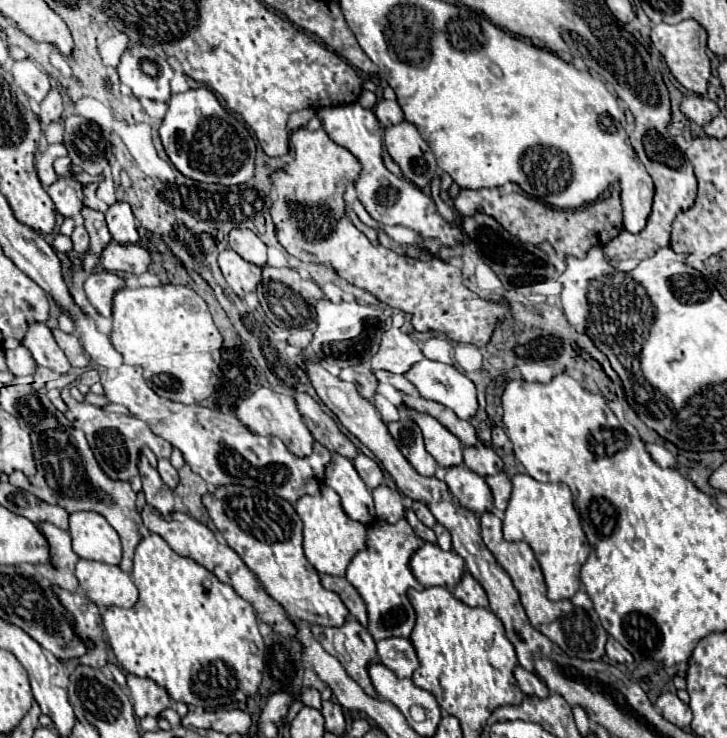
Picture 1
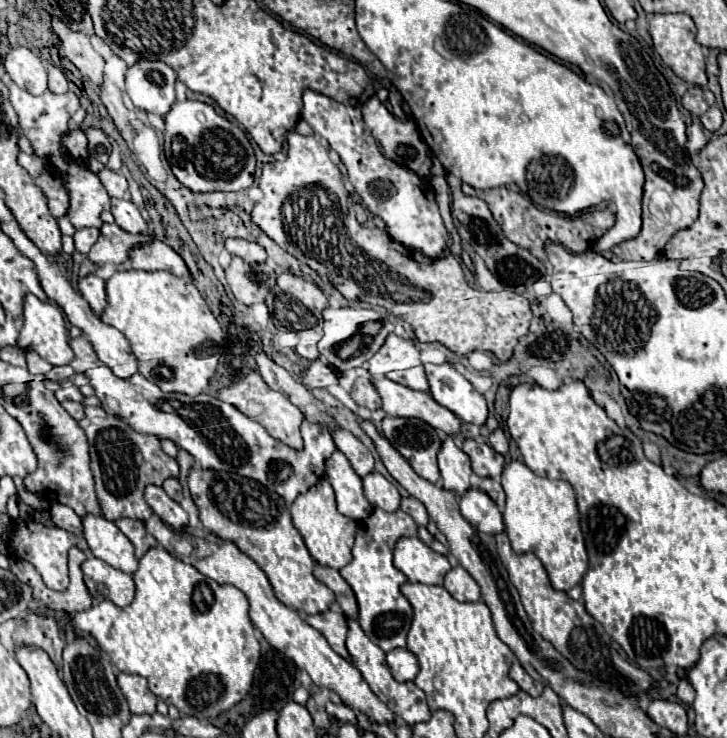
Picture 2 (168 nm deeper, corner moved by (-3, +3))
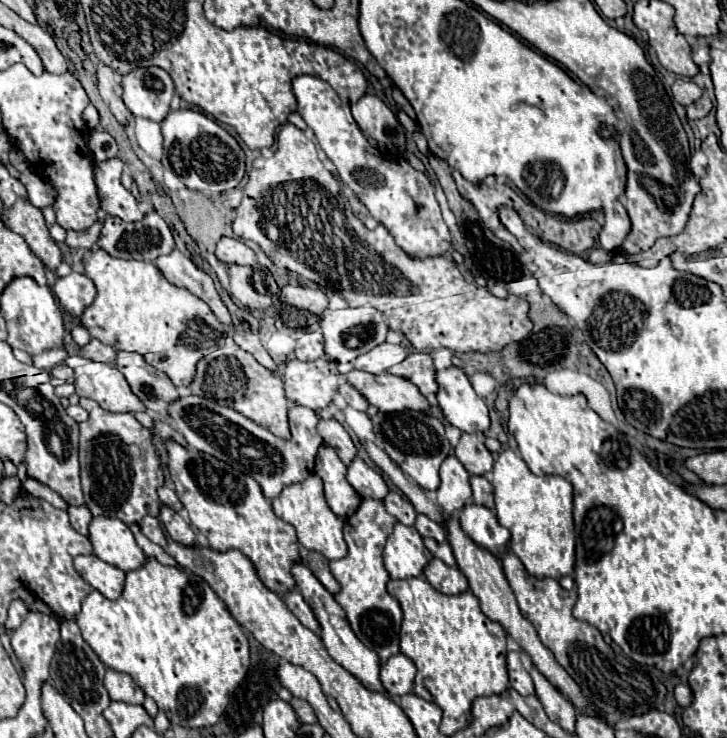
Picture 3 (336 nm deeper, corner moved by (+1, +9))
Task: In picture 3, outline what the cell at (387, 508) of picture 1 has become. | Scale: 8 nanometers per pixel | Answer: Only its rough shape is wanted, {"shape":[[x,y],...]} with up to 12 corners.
{"shape":[[362,458],[348,466],[352,488],[362,498],[384,500],[382,474]]}

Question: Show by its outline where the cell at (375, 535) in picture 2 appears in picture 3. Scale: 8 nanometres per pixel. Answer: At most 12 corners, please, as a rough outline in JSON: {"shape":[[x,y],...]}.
{"shape":[[366,498],[329,562],[354,634],[386,662],[402,608],[382,552],[396,518]]}

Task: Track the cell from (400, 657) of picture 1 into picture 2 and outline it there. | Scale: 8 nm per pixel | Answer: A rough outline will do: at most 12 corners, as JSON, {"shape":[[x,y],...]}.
{"shape":[[396,648],[386,654],[392,676],[412,682],[418,660],[410,650]]}

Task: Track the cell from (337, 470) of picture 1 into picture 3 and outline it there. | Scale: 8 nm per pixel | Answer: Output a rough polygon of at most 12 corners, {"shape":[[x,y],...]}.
{"shape":[[332,446],[318,450],[314,470],[324,480],[332,512],[350,518],[362,498]]}

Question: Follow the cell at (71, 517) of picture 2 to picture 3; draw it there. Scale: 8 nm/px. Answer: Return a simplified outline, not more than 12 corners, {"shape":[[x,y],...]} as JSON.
{"shape":[[68,506],[70,524],[80,534],[88,534],[90,510]]}

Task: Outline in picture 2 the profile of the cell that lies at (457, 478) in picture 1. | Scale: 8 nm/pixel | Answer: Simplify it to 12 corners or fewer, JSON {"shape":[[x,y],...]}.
{"shape":[[470,488],[458,498],[462,516],[480,532],[504,532],[488,494]]}

